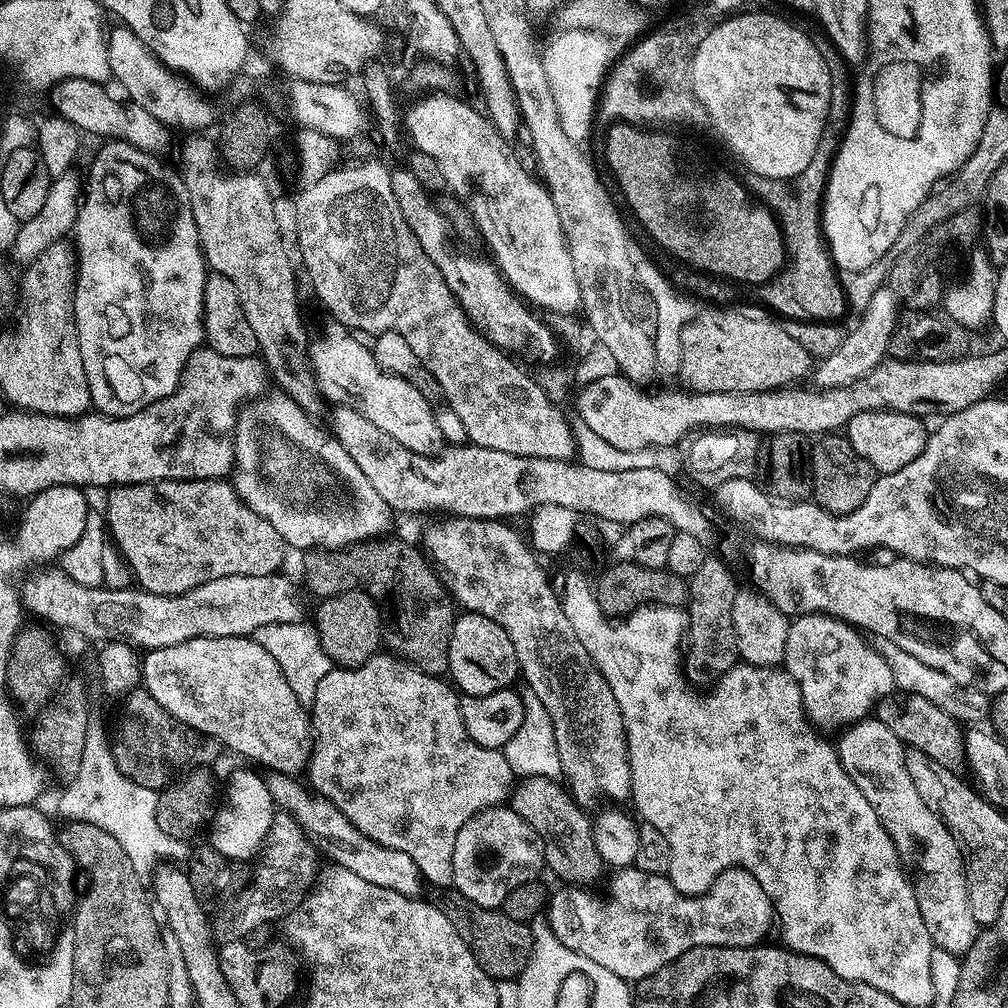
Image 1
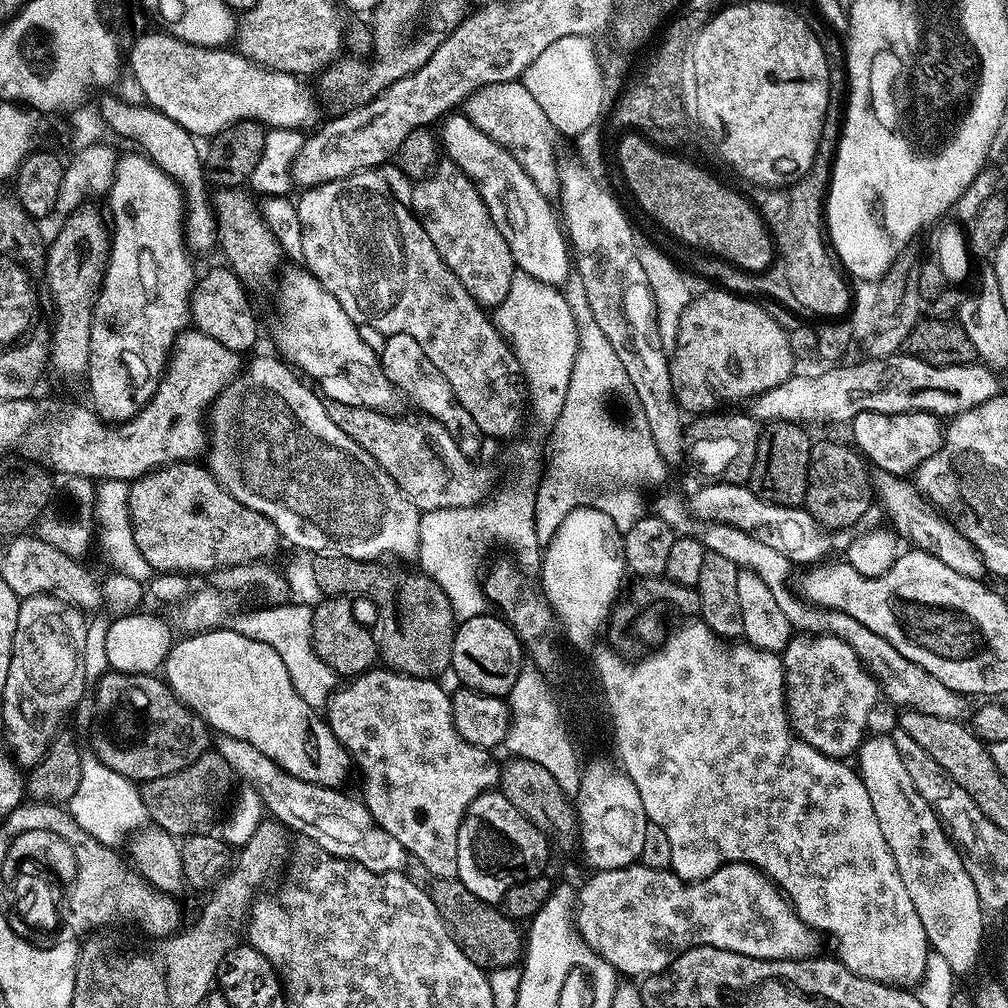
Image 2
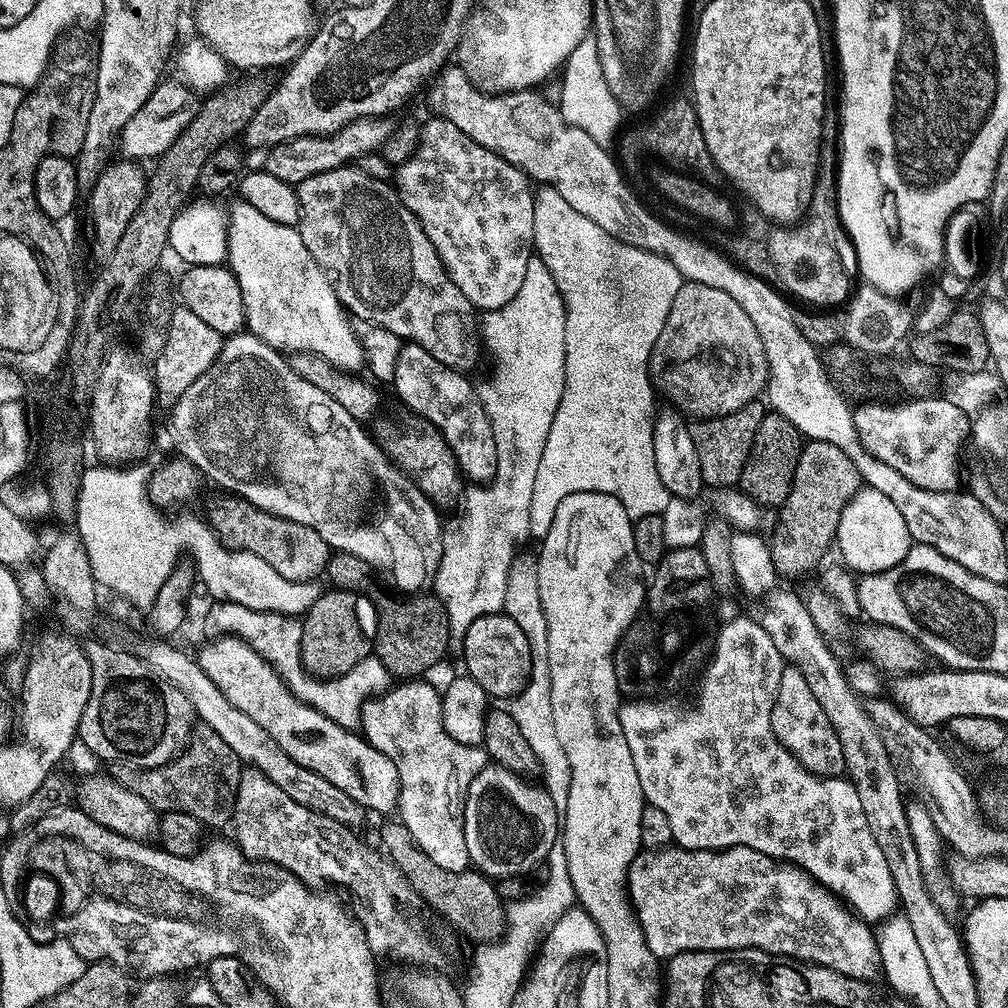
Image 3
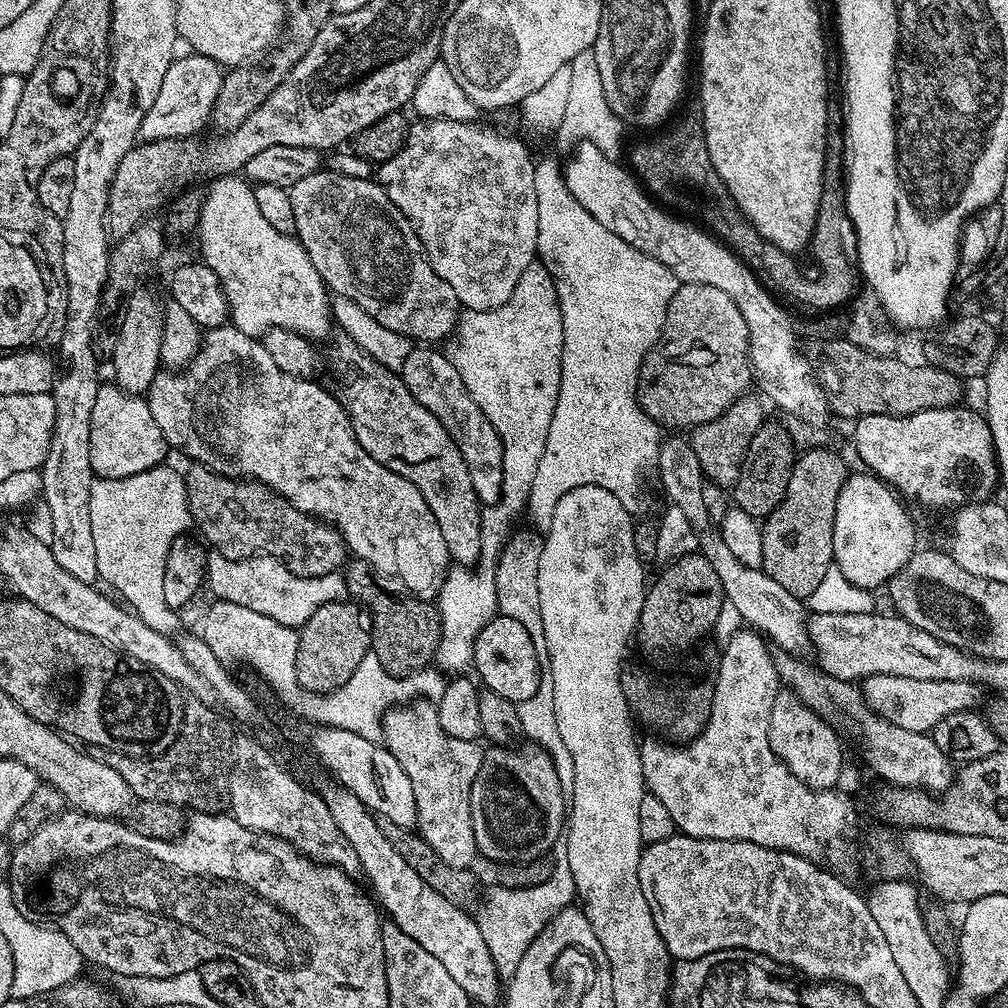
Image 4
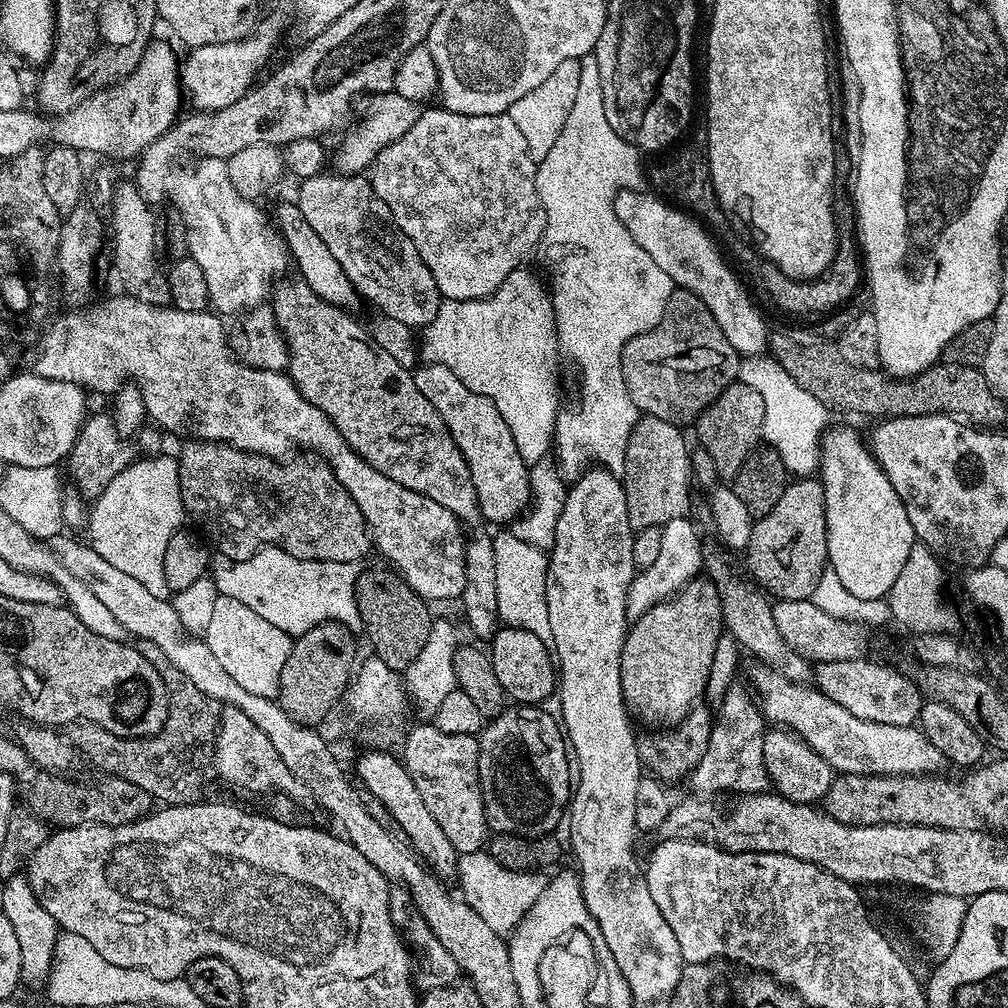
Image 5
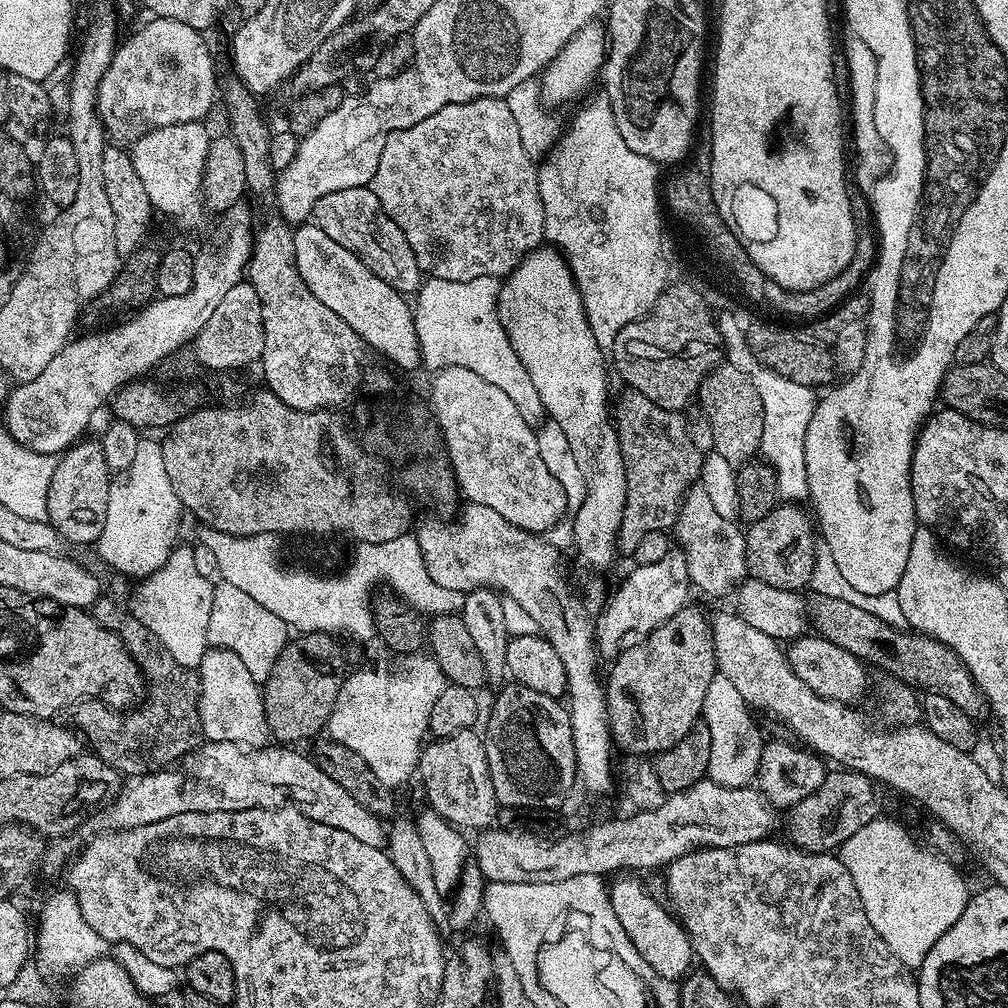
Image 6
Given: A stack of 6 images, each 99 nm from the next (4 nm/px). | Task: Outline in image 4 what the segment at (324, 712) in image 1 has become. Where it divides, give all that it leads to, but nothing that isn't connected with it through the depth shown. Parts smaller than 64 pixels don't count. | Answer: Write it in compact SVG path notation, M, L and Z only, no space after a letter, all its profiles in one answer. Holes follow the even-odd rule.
M417 698L407 704L398 704L384 716L384 734L382 743L394 758L398 758L398 766L406 770L406 778L410 778L410 786L414 786L414 802L416 803L415 827L426 843L446 862L446 866L471 869L472 863L478 860L476 843L474 842L474 826L470 818L470 790L474 786L474 778L478 778L478 770L482 766L485 754L483 747L475 740L450 738L446 730L442 730L442 722L438 722L438 710L431 700Z

